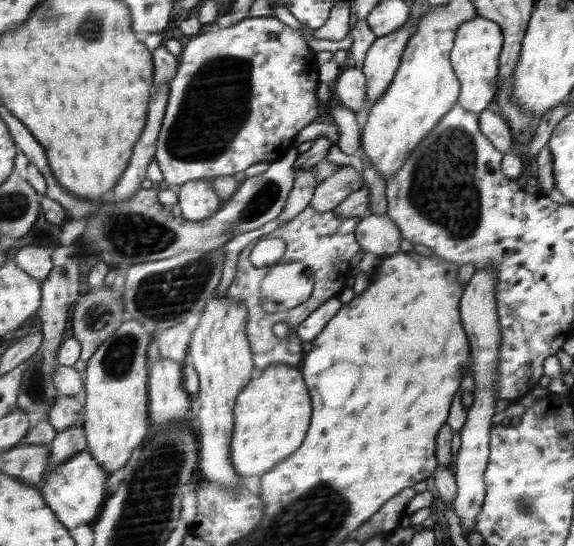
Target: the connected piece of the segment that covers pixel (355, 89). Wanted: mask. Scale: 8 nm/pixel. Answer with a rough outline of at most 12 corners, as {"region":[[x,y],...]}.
{"region":[[343,67],[336,94],[355,112],[367,101],[361,67]]}

